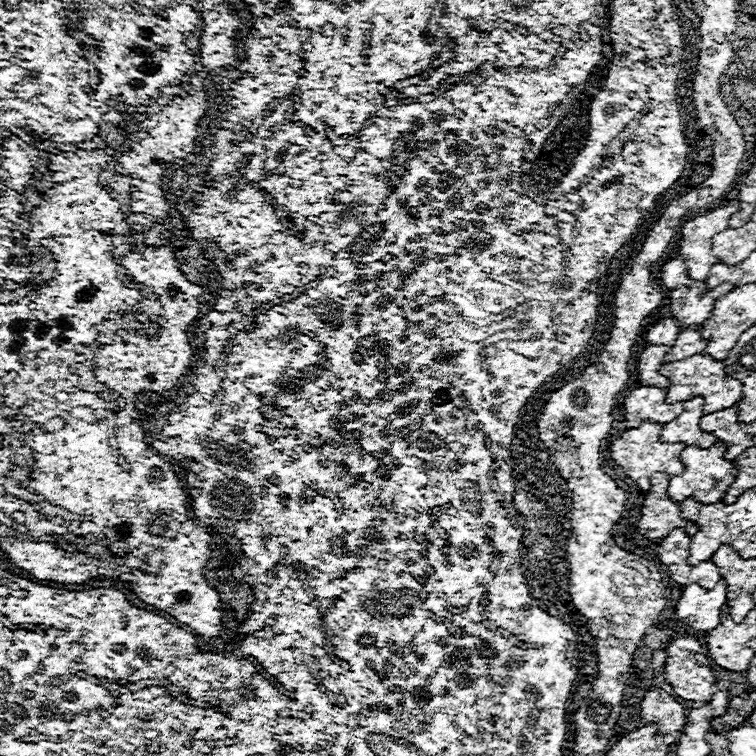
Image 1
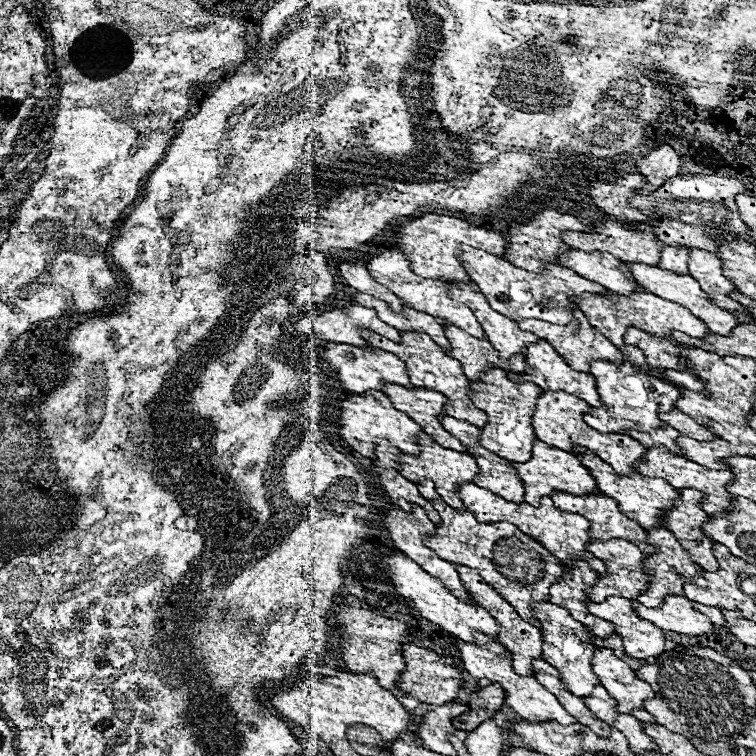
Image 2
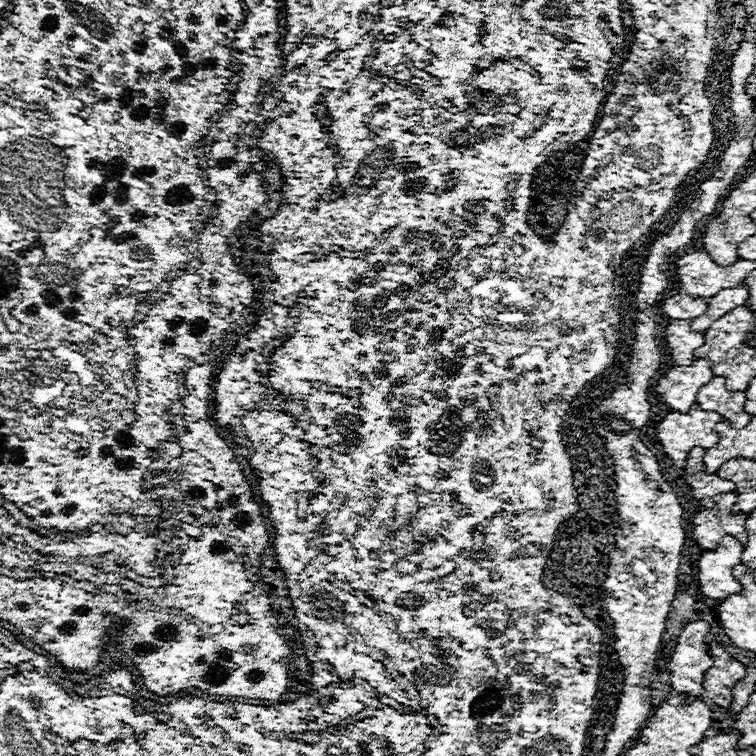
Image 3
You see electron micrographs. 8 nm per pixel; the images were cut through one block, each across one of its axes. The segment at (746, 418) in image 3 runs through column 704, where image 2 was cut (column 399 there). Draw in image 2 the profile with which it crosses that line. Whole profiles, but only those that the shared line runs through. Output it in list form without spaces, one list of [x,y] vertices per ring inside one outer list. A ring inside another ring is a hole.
[[[384,384],[382,392],[390,398],[394,408],[408,414],[440,446],[466,452],[462,442],[452,438],[438,422],[438,414],[444,412],[444,396],[440,396],[438,392],[428,390],[428,388],[408,390],[408,388],[400,386],[400,384]]]

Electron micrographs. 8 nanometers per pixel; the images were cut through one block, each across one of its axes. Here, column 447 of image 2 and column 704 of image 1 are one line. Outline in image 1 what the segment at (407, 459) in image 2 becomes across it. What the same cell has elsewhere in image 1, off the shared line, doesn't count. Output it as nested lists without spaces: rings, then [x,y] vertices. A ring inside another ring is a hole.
[[[718,442],[716,446],[710,448],[698,448],[698,446],[688,446],[682,454],[682,462],[686,466],[684,474],[678,474],[670,480],[670,498],[682,502],[688,496],[694,496],[698,502],[718,502],[724,498],[726,490],[738,476],[738,466],[734,460],[726,460],[726,442]]]

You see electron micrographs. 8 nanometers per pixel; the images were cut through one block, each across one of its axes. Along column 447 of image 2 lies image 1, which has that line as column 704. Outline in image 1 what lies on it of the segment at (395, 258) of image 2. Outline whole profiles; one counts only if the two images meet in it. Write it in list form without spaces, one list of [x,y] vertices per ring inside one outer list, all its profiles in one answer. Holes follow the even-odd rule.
[[[670,260],[662,266],[662,282],[670,290],[668,298],[672,306],[672,316],[688,326],[706,322],[714,308],[714,300],[734,288],[732,284],[720,284],[710,290],[706,282],[688,278],[686,264],[682,260]]]

